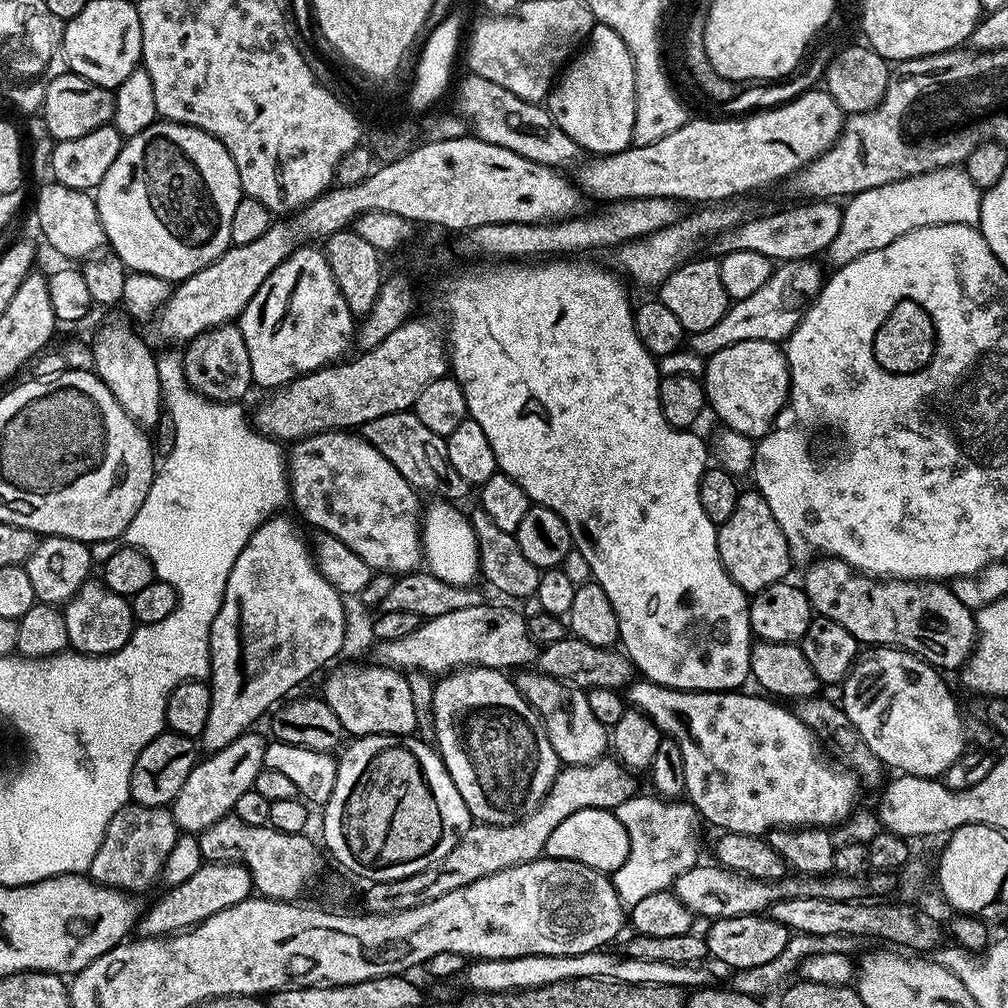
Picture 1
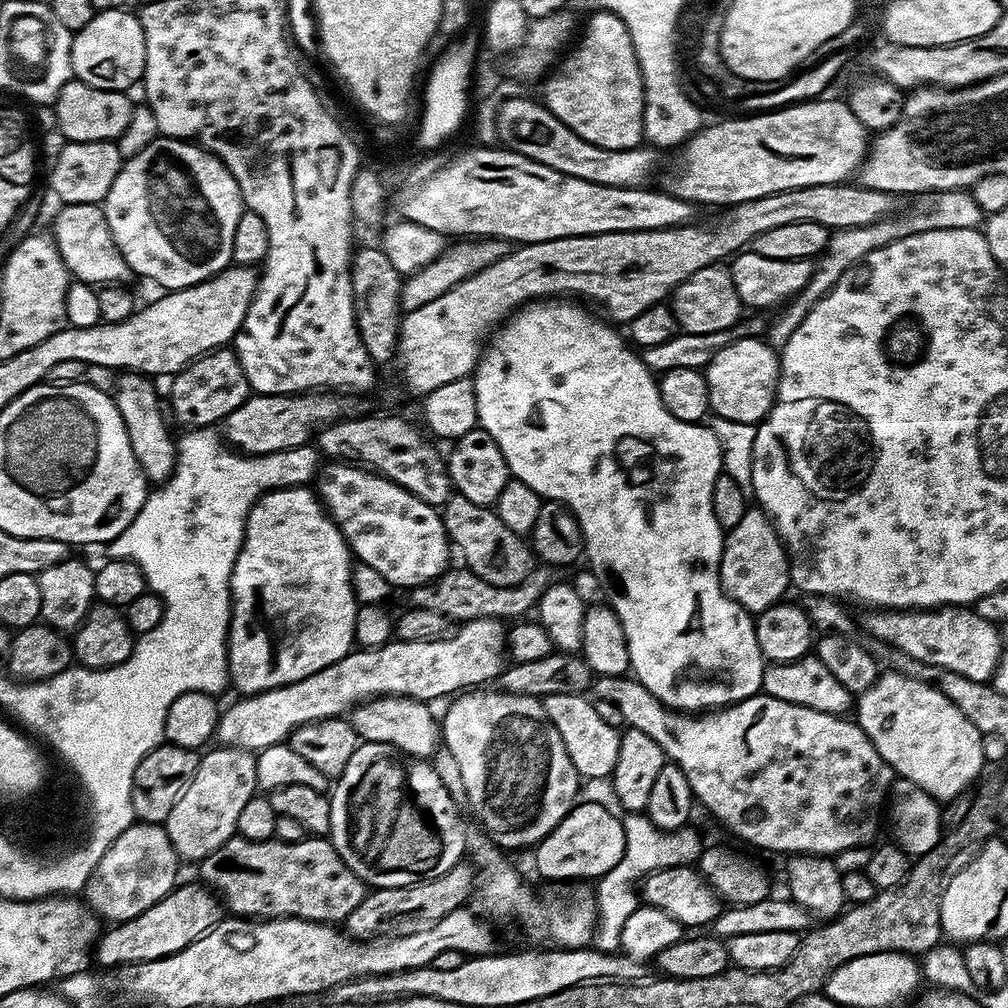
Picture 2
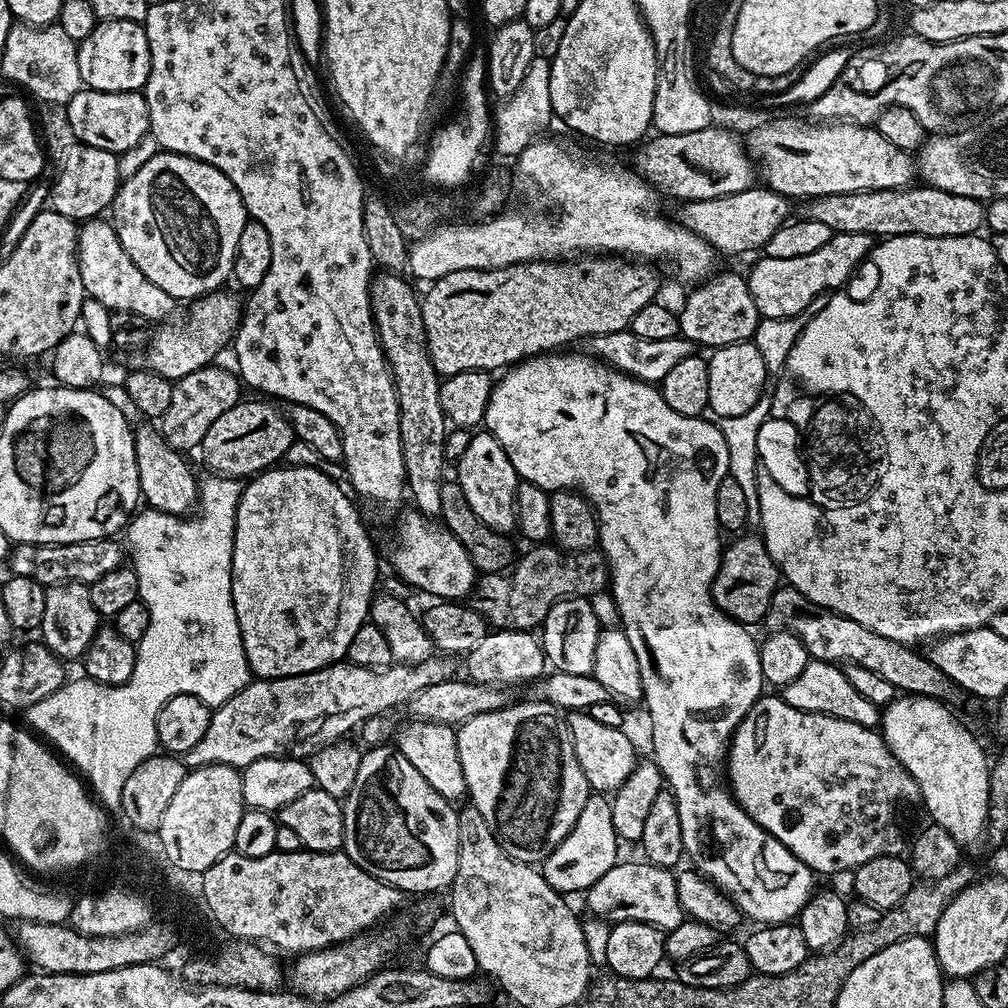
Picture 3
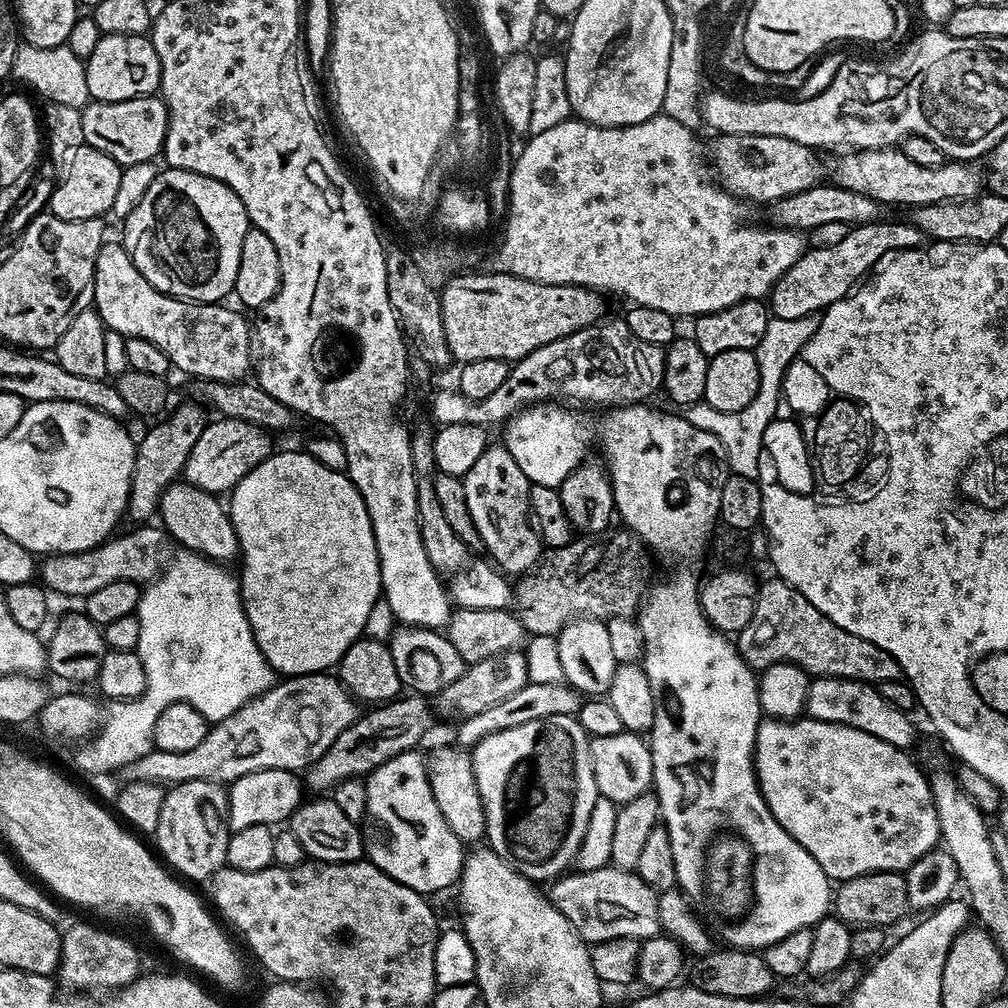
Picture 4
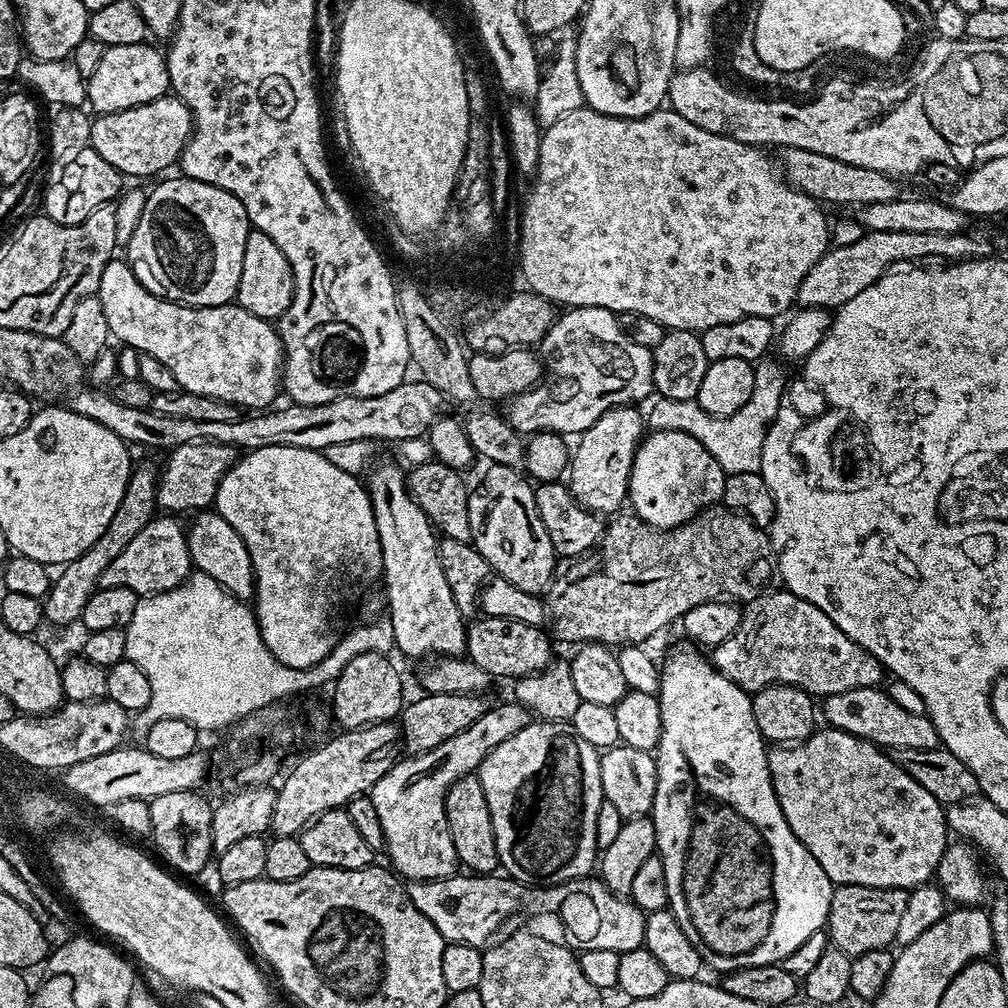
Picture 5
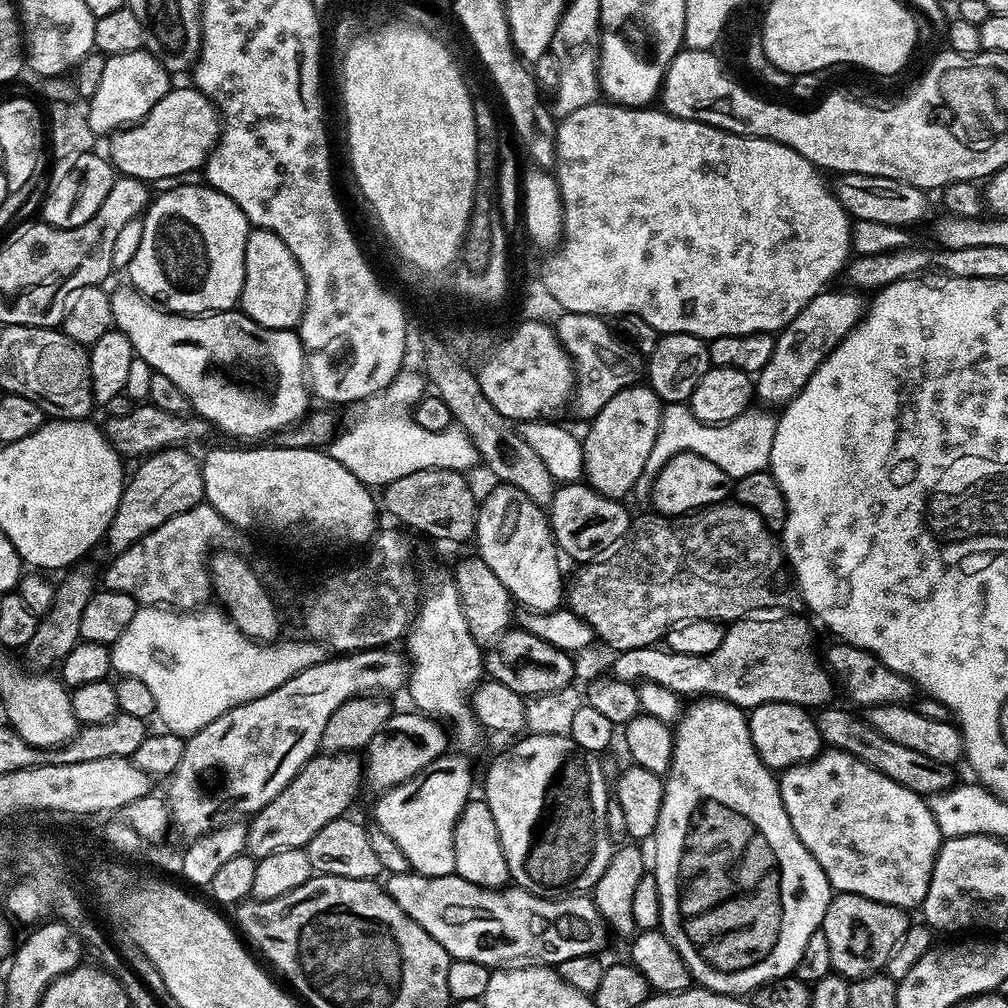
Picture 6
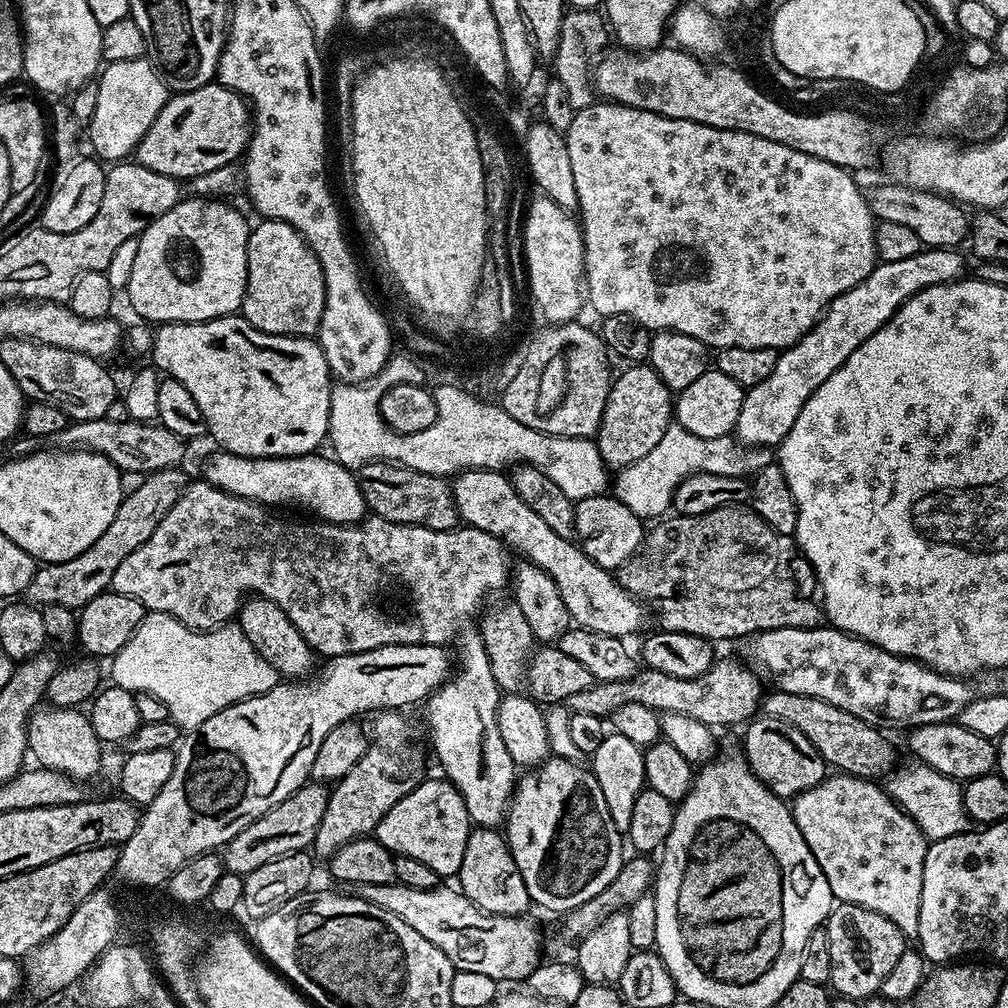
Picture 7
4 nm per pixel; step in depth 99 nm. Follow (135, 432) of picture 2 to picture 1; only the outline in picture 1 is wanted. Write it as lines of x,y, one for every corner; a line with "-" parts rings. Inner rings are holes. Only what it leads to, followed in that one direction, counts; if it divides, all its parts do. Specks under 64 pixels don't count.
108,324
91,341
95,373
114,394
118,406
126,410
128,417
145,430
162,420
162,393
158,382
157,357
144,345
139,334
128,324

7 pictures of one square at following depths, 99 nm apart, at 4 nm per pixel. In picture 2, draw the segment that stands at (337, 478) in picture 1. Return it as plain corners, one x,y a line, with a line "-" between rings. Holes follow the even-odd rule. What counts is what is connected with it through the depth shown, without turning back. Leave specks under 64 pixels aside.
328,462
321,467
318,473
318,497
334,523
340,527
340,533
344,535
344,541
351,548
353,557
359,563
366,566
374,566
374,570
378,570
378,574
382,574
382,578
386,578
386,582
393,589
404,588
403,590
411,590
422,586
423,584
430,584
432,581
437,580
444,572
449,571
450,563
448,564
448,548
450,552
450,541
448,539
448,531
444,528
443,515
433,505
422,502
422,498
418,498
414,494
410,494
410,490
406,490
402,486
398,486
394,481
386,479
384,476
379,475
363,466
357,466
352,462

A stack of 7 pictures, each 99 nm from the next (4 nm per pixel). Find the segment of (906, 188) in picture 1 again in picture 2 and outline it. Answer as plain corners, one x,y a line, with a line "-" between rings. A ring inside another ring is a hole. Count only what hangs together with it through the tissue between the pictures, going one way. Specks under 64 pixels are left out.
967,191
959,192
933,192
925,195
909,212
901,211
886,220
879,220
870,226
861,228
842,228
833,231
828,237
826,255
823,255
815,265
810,282
797,296
785,303
782,311
772,322
766,333
766,339
773,348
780,350
786,342
790,342
790,334
798,330
802,318
810,314
812,307
817,304
835,284
841,283
843,274
847,268
852,268
856,263
867,261
868,255
898,238
906,238
915,232
925,232
935,228
980,228
982,213
978,202
-
901,215
901,216
900,216
-
981,219
981,220
980,220
-
820,263
820,264
819,264

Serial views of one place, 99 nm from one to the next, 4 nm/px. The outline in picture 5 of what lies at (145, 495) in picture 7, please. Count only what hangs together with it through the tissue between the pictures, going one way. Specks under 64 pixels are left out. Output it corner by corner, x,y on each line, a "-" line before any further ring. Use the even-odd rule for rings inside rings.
200,440
196,444
187,444
171,449
167,453
168,461
159,469
156,481
156,503
165,513
195,513
204,510
216,499
219,482
238,459
237,449
229,444
215,444
209,440

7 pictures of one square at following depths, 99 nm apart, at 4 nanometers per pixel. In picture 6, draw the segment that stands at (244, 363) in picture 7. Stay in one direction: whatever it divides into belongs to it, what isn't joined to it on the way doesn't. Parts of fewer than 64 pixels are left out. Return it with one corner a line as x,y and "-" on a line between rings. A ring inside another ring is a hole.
131,286
120,288
117,292
111,293
113,306
113,325
120,329
122,334
128,336
132,343
133,350
137,357
145,359
152,367
153,372
158,374
166,374
166,378
170,378
170,382
174,382
174,386
178,386
178,390
182,390
182,394
186,394
186,398
190,398
192,403
192,412
201,416
203,420
208,421
213,429
221,428
228,436
241,436
241,441
256,442
259,436
272,436
297,425
310,411
310,389
306,383
306,369
304,366
304,347
300,344
299,335
295,331
286,328
267,328
258,322
254,322
250,317
245,316
239,310
229,310
226,312
214,312
211,314
181,314
178,312
169,312
163,307
157,306
147,296
136,291

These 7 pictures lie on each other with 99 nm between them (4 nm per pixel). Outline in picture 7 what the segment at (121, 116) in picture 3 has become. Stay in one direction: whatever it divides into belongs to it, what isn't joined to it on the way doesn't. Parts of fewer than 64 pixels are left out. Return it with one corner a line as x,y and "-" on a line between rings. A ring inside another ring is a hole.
213,82
193,92
169,95
154,126
140,139
134,160
172,180
192,182
198,174
236,164
248,149
251,134
252,117
244,97

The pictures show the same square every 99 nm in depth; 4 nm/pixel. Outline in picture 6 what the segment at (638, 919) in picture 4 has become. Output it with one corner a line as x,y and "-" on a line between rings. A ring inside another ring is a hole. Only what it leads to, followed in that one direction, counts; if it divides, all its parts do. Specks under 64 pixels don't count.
411,870
407,872
393,872
387,877
386,887
390,898
448,951
452,960
477,959
476,936
484,932
488,924
488,940
492,943
492,953
486,957
489,969
495,970
515,962
522,962
524,958
535,960
550,966
563,966
570,958
595,955
603,946
604,939
610,936
604,919
600,916
596,904
588,894
564,894
552,899
534,895
519,886
506,886
503,888
479,888
474,882
466,882
461,876
421,876

